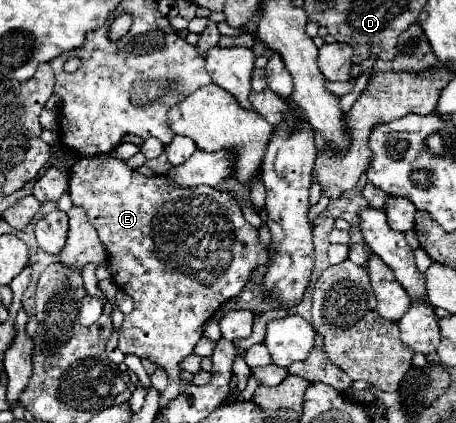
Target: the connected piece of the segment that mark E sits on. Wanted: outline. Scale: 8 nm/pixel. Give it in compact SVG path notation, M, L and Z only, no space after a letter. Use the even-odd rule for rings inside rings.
M104 156L78 160L70 172L68 192L72 204L86 212L88 222L106 246L112 280L134 300L134 310L124 316L120 326L120 350L148 358L168 372L170 384L160 398L160 406L166 406L180 394L180 360L192 354L196 342L202 338L204 322L218 306L244 288L256 266L266 264L266 246L260 246L258 230L246 222L240 206L226 192L212 186L174 188L164 176L146 178L120 160Z

